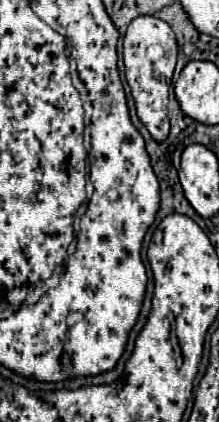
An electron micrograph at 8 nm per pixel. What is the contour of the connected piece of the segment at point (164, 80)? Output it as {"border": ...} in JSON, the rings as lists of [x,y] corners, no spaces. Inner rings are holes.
{"border":[[[137,16],[125,34],[123,40],[123,60],[125,60],[125,76],[131,88],[131,96],[137,106],[137,116],[149,130],[155,142],[163,142],[169,134],[169,116],[167,116],[167,94],[177,62],[177,42],[171,26],[155,16]],[[159,46],[163,50],[161,56],[151,56],[149,50]]]}

